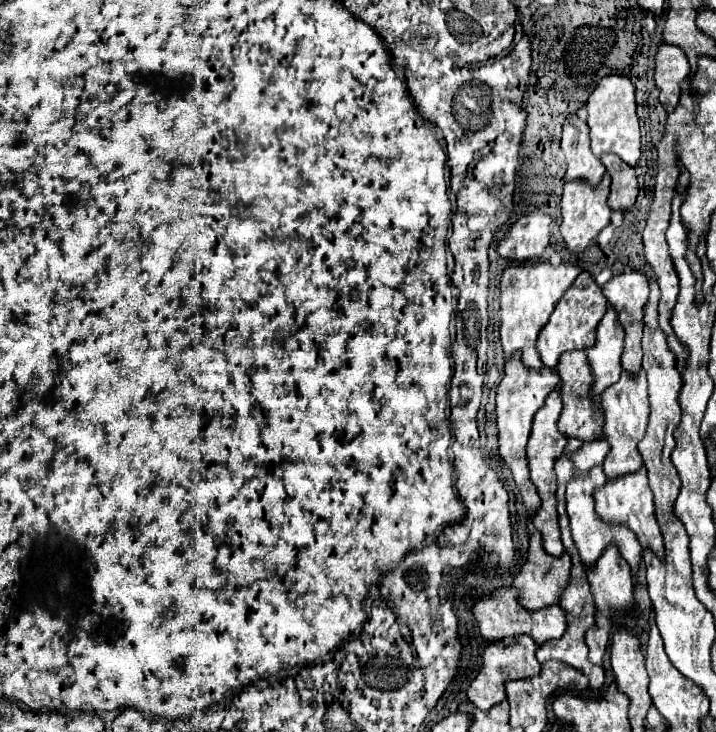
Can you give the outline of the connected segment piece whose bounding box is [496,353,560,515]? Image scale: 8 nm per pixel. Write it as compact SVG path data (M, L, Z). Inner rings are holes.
M514 353L508 361L506 361L506 375L502 379L502 383L498 385L498 395L496 395L496 421L498 421L498 431L500 431L500 455L506 461L506 465L510 467L514 481L524 497L524 505L530 511L530 515L540 507L540 497L536 493L534 483L530 481L530 473L528 473L528 459L526 459L526 443L530 437L530 429L532 429L532 419L536 415L536 411L544 405L544 399L548 397L548 393L552 393L560 383L560 377L554 369L550 367L542 367L542 369L528 369L526 365L522 365L522 353Z

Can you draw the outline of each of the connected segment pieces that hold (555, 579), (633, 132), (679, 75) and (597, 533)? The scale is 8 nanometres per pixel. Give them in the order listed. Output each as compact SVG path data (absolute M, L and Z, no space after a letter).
M540 533L530 535L530 545L528 545L528 559L518 571L518 575L512 581L512 587L518 589L518 603L522 603L526 609L536 611L548 605L558 603L562 589L566 589L570 581L570 555L564 553L562 557L552 557L542 549L542 539Z
M608 75L602 77L596 89L588 97L588 127L592 153L600 157L602 153L616 153L628 165L636 165L640 159L640 125L636 115L636 87L624 75Z
M662 43L656 53L656 73L654 81L660 89L660 101L670 101L672 107L678 105L680 83L690 75L690 65L682 49L676 45Z
M596 465L594 469L590 469L590 473L586 475L574 475L570 479L570 483L566 485L566 507L568 507L568 517L570 517L570 529L572 529L572 539L574 539L574 545L580 553L580 559L584 561L584 565L594 565L596 559L602 555L602 551L610 545L610 543L616 543L622 557L630 563L632 567L632 573L638 573L638 567L640 567L640 559L642 559L642 547L638 543L638 539L634 537L634 533L628 533L628 539L626 539L626 533L624 533L624 527L622 525L606 525L602 521L602 517L598 517L596 509L594 509L594 489L604 485L606 483L606 475L602 471L602 465Z

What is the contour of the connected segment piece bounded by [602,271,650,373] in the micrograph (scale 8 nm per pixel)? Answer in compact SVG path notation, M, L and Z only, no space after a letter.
M630 271L630 273L620 273L614 275L606 285L602 285L602 293L606 295L608 303L614 307L620 325L624 327L626 339L624 339L624 351L622 351L622 369L636 373L636 369L640 369L640 361L642 361L642 347L640 347L640 337L642 337L642 317L644 317L644 305L648 301L648 279L638 273L638 271Z

